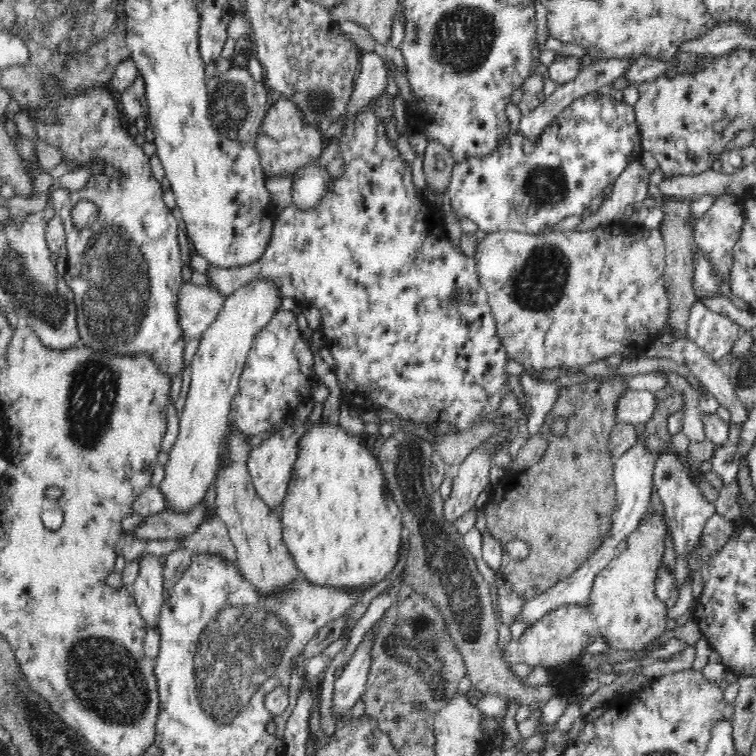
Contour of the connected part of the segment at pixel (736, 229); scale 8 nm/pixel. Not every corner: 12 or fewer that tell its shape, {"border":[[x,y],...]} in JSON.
{"border":[[720,195],[693,228],[696,248],[728,275],[742,236],[741,196]]}

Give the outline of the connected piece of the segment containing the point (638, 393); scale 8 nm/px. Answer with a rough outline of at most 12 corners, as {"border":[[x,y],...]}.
{"border":[[628,389],[617,400],[616,422],[634,427],[652,418],[658,399]]}

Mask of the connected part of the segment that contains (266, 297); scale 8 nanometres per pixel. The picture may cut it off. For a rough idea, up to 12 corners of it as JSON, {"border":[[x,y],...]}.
{"border":[[281,292],[225,297],[192,358],[179,432],[157,490],[194,508],[218,471],[231,402]]}

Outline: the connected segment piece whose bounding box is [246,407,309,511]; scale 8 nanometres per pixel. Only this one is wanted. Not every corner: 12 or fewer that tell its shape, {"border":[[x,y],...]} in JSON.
{"border":[[309,411],[251,450],[257,494],[275,511],[287,495]]}

